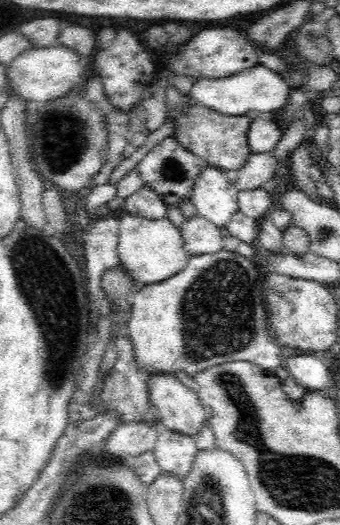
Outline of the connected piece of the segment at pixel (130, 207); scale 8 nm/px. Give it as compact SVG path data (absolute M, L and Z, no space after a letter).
M143 185L137 193L125 200L123 208L128 215L141 216L147 220L161 220L167 215L167 206L158 193Z

